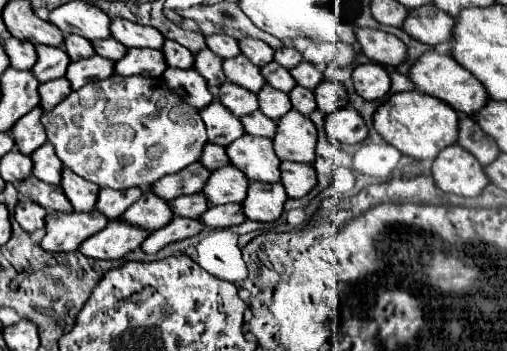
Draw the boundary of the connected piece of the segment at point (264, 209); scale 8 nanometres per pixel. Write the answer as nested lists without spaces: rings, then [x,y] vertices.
[[[252,182],[248,188],[248,196],[244,200],[244,214],[250,220],[274,222],[282,214],[286,200],[288,196],[280,182],[274,184]]]

